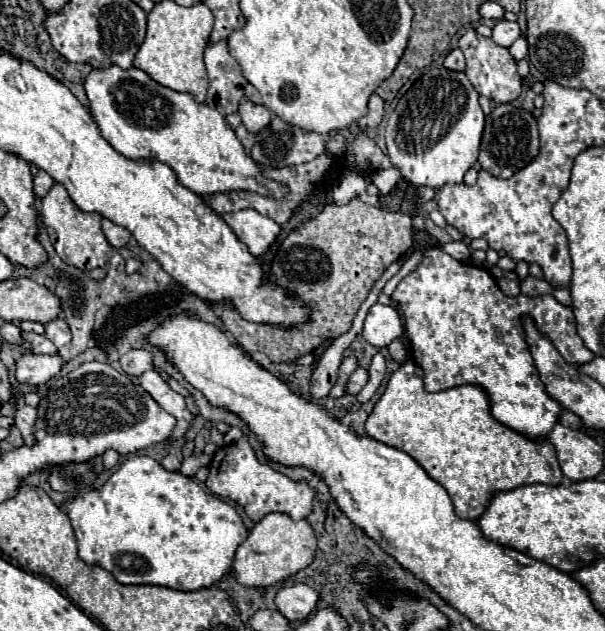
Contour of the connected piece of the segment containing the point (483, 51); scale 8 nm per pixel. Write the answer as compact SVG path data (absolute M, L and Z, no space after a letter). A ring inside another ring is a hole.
M468 30L466 34L462 34L458 46L466 56L466 76L478 94L486 96L488 100L492 100L496 104L512 102L520 96L522 78L516 72L516 60L510 56L510 52L506 48L494 44L492 38L484 38L484 36L476 34L476 30Z

